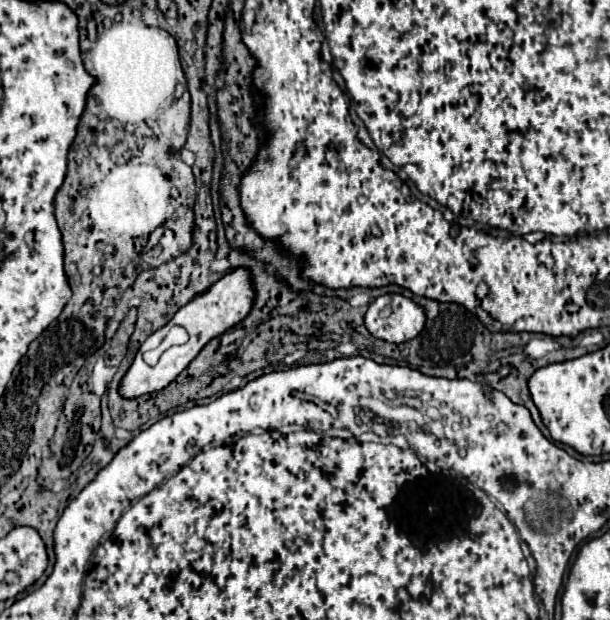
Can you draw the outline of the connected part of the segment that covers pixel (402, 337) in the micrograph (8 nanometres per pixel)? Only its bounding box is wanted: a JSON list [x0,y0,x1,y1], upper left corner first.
[364,294,424,344]

